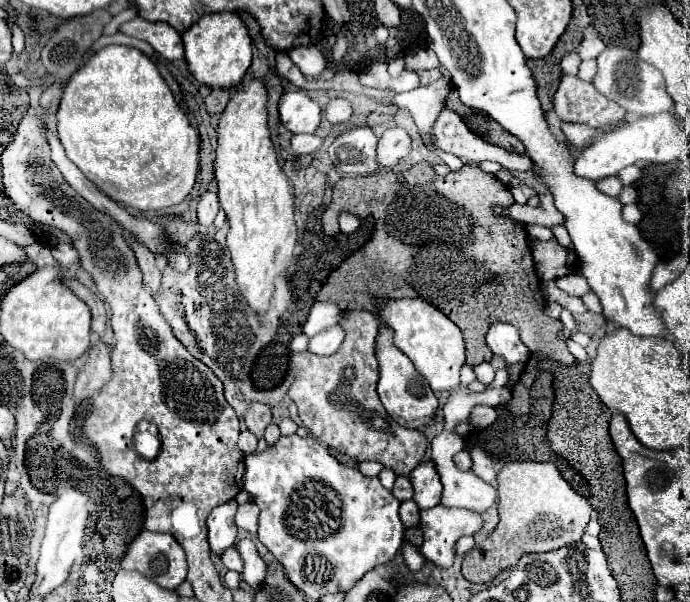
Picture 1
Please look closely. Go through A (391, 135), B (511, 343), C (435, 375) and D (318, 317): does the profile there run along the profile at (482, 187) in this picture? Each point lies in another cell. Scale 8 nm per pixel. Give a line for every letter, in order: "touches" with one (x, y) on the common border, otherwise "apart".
A: touches (387, 170)
B: touches (512, 325)
C: touches (439, 310)
D: touches (334, 303)

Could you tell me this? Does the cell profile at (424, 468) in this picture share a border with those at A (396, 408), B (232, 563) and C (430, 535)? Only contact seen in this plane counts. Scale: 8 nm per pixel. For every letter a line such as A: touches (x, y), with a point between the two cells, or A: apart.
A: apart
B: apart
C: touches (430, 507)

